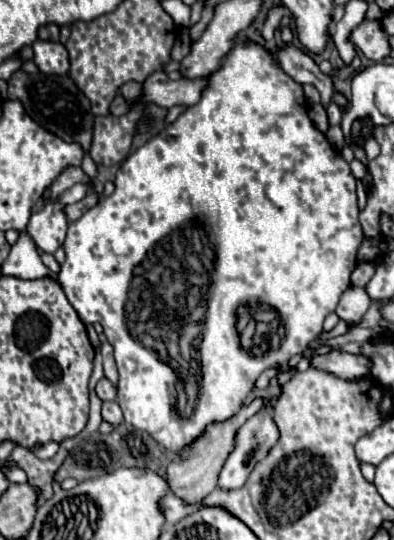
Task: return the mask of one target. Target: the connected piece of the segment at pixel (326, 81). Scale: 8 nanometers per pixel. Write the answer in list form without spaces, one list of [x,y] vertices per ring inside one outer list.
[[[285,46],[283,50],[279,50],[279,60],[281,60],[281,68],[295,82],[299,82],[299,84],[309,82],[309,84],[313,84],[321,92],[323,106],[327,106],[331,100],[335,104],[339,104],[341,108],[345,106],[347,100],[335,92],[333,80],[319,70],[319,66],[313,62],[313,58],[307,52],[303,52],[303,50],[295,48],[295,46]]]

